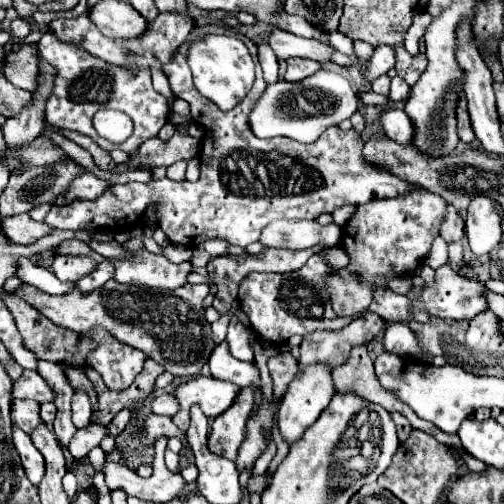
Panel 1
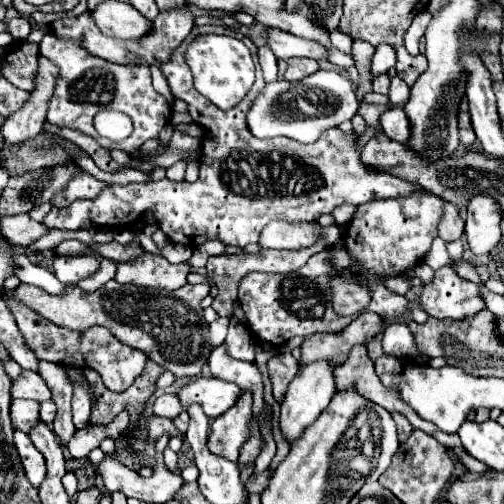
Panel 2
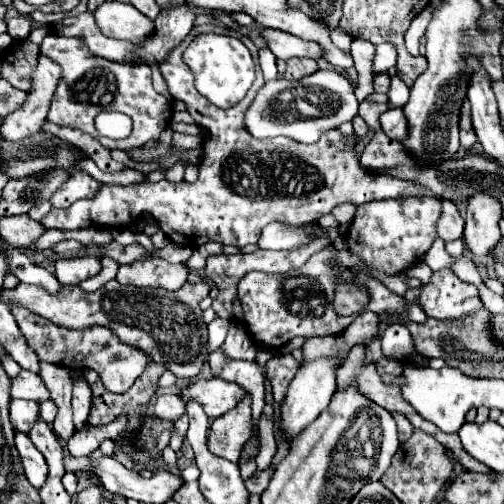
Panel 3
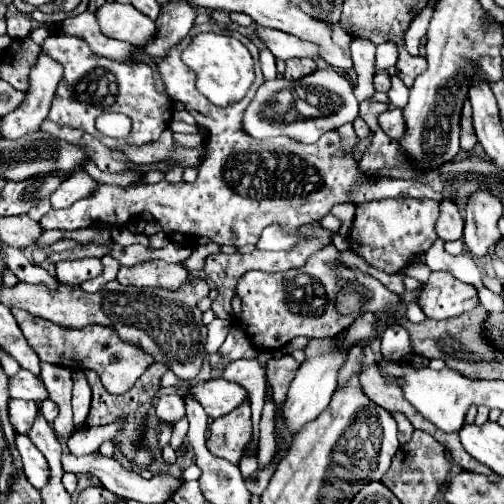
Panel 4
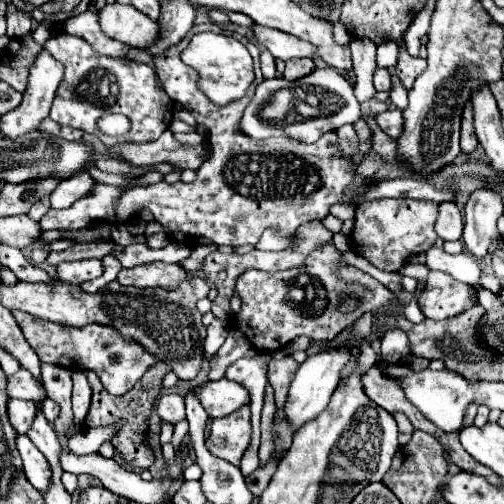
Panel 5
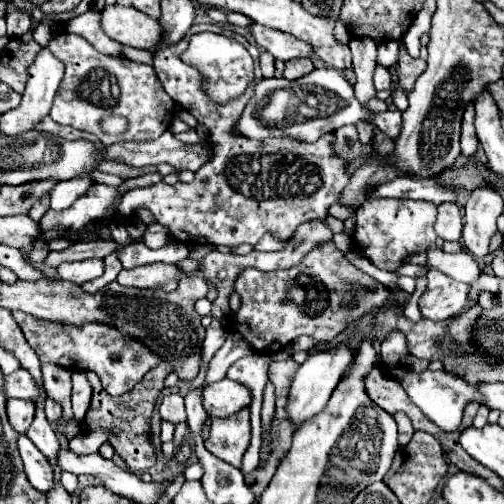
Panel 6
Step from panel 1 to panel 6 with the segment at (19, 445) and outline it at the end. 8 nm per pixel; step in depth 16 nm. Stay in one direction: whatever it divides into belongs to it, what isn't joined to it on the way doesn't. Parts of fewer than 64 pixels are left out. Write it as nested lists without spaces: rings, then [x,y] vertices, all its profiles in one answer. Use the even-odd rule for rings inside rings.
[[[28,436],[18,438],[18,450],[20,450],[22,462],[24,462],[24,472],[30,480],[30,484],[36,486],[40,492],[50,490],[54,484],[52,466],[44,458],[44,454],[32,444],[32,440],[28,440]]]

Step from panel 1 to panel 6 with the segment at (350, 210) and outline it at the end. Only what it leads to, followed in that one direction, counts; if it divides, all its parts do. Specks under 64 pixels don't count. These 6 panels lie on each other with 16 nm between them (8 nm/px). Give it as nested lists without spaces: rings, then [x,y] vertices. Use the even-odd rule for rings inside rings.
[[[334,204],[332,205],[328,210],[329,215],[334,216],[335,218],[338,218],[342,221],[345,221],[346,219],[350,218],[355,214],[355,212],[344,205],[341,204]]]

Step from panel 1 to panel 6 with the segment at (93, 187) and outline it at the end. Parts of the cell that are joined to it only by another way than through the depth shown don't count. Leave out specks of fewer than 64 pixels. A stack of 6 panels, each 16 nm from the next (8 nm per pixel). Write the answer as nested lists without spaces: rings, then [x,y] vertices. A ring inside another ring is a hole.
[[[66,180],[56,184],[56,188],[50,192],[50,208],[54,210],[64,210],[68,208],[74,200],[78,200],[80,196],[84,196],[84,192],[88,192],[88,188],[92,188],[94,180]]]

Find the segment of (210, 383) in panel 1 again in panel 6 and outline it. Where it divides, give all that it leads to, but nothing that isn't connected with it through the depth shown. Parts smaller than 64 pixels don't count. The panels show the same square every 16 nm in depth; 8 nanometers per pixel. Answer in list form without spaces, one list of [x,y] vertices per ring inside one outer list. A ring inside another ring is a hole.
[[[228,378],[206,384],[202,388],[202,398],[204,398],[204,408],[210,416],[216,418],[226,418],[234,412],[238,412],[244,406],[250,406],[250,390],[238,382],[232,382]]]

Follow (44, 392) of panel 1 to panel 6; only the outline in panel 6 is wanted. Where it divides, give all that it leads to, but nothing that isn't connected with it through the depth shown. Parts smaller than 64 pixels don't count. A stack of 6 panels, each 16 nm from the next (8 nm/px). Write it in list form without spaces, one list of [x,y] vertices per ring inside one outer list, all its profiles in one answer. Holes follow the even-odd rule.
[[[20,368],[20,372],[6,376],[6,396],[8,398],[24,398],[24,400],[36,402],[36,396],[40,396],[40,392],[42,388],[36,388],[32,374],[24,368]]]

